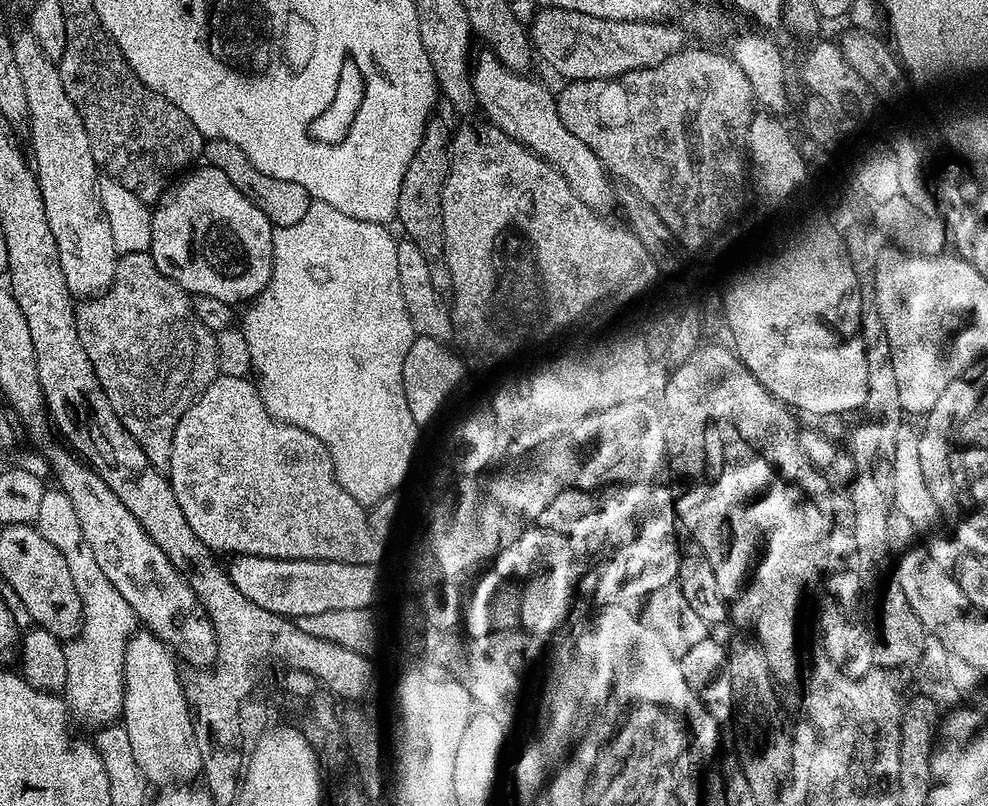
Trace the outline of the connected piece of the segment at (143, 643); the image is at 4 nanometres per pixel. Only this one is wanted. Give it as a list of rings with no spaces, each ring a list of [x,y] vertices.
[[[137,630],[132,633],[132,637],[126,642],[126,658],[124,659],[124,711],[122,713],[122,723],[127,736],[130,737],[130,747],[134,750],[134,762],[138,762],[145,781],[152,786],[164,786],[169,782],[188,782],[193,779],[191,776],[199,777],[201,775],[200,755],[196,749],[196,739],[194,738],[196,725],[192,719],[192,713],[188,707],[188,703],[186,702],[182,675],[180,676],[179,670],[176,669],[176,664],[178,665],[178,660],[172,649],[169,648],[167,644],[162,643],[152,632]]]

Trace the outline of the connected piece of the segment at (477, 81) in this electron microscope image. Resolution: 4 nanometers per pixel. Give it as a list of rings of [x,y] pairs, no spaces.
[[[487,50],[475,53],[470,75],[472,95],[478,106],[480,103],[480,108],[484,111],[483,119],[487,123],[502,130],[502,134],[514,138],[514,142],[526,146],[534,155],[540,156],[550,167],[558,170],[558,174],[566,178],[570,190],[574,190],[574,194],[578,194],[578,198],[582,198],[586,206],[599,213],[608,210],[604,208],[612,204],[609,173],[594,150],[590,150],[590,146],[586,146],[582,138],[570,134],[570,130],[562,126],[553,93],[548,93],[538,81],[531,80],[531,75],[502,66],[494,53]]]

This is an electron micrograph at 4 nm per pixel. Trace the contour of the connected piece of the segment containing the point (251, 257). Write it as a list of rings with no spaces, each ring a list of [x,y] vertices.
[[[196,166],[185,171],[179,179],[168,185],[151,213],[150,255],[156,269],[193,297],[209,295],[210,298],[239,306],[240,303],[243,305],[255,300],[270,282],[274,226],[266,214],[262,214],[262,210],[258,210],[258,206],[254,206],[254,202],[250,202],[250,198],[246,198],[246,194],[242,194],[242,190],[238,190],[230,178],[226,178],[226,174],[222,174],[222,170]]]

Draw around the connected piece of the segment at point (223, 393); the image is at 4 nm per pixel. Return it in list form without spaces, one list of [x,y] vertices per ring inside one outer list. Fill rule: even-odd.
[[[217,375],[210,386],[196,401],[189,406],[186,414],[178,422],[174,430],[174,450],[170,450],[170,466],[167,470],[168,481],[172,484],[174,498],[178,498],[178,506],[182,506],[182,514],[186,514],[186,522],[190,522],[190,530],[206,545],[213,553],[228,552],[227,554],[239,554],[241,556],[279,556],[285,560],[341,560],[351,564],[365,564],[371,560],[381,559],[381,541],[374,538],[368,529],[368,517],[365,505],[360,504],[336,481],[336,475],[332,469],[332,459],[325,446],[314,434],[302,430],[293,424],[287,424],[268,413],[266,406],[260,397],[255,383],[245,377],[228,377]]]

